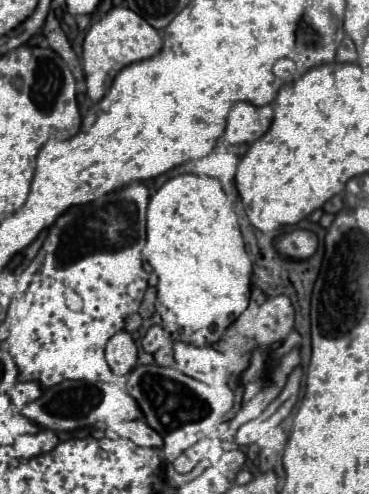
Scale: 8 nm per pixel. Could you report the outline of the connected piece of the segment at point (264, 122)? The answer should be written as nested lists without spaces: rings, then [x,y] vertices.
[[[240,101],[228,113],[228,125],[224,131],[224,139],[232,145],[254,143],[268,131],[272,117],[274,117],[272,105],[258,107],[258,105]]]

